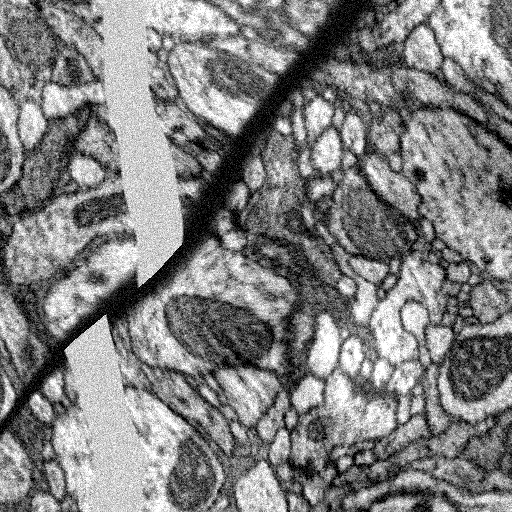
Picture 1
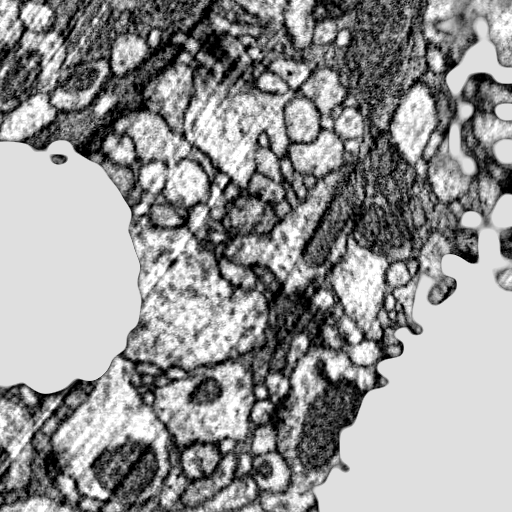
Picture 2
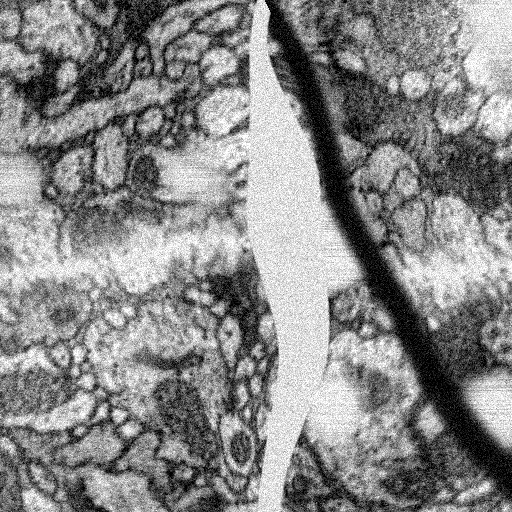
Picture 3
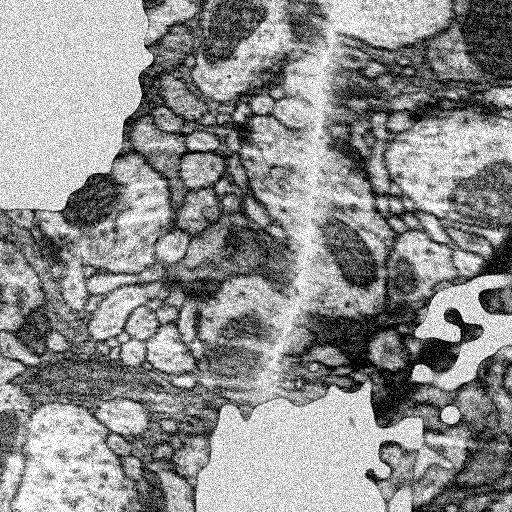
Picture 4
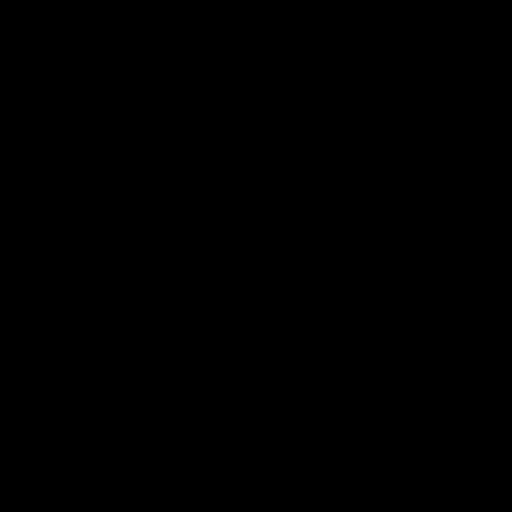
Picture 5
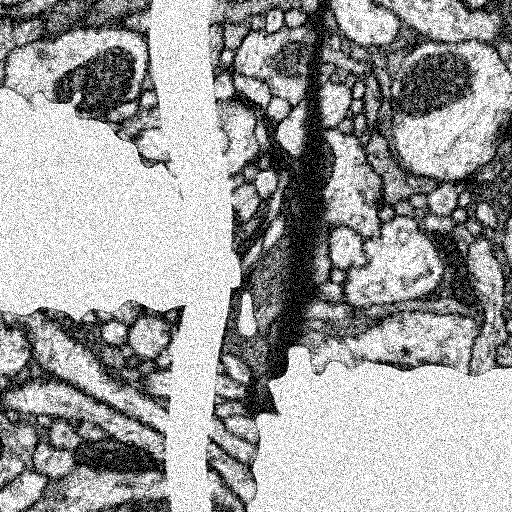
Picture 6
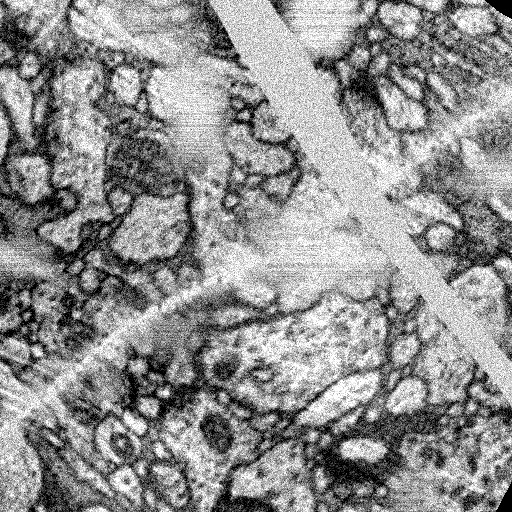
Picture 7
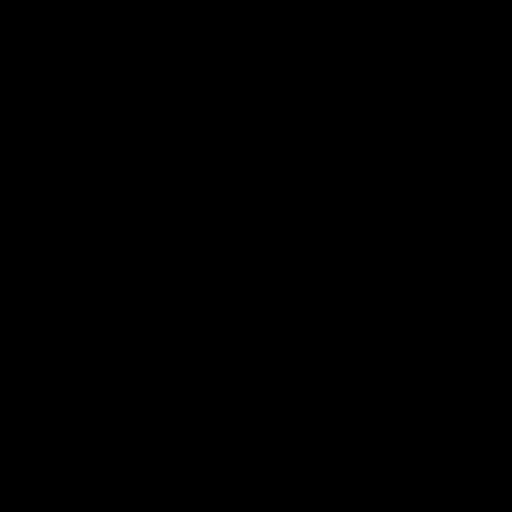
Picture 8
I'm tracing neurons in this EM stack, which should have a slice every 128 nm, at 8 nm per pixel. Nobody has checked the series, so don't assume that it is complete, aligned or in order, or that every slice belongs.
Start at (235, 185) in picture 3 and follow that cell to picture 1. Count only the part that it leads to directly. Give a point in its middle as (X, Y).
(253, 173)

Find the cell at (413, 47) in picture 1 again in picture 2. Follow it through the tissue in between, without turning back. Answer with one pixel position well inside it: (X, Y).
(415, 118)

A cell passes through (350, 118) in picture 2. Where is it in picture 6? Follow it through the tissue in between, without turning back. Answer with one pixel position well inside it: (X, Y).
(113, 333)

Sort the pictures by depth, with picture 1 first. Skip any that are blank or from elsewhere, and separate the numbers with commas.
1, 6, 4, 2, 7, 3

